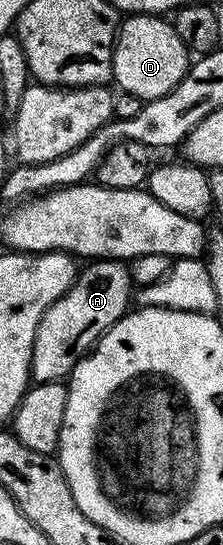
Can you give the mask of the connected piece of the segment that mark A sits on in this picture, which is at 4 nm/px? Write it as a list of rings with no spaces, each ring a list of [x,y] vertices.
[[[103,259],[93,260],[91,263],[79,270],[76,281],[64,294],[55,301],[50,308],[44,312],[38,323],[38,331],[34,335],[32,344],[32,375],[31,380],[39,383],[41,381],[58,381],[67,378],[72,368],[80,362],[99,341],[100,336],[108,328],[119,321],[125,313],[129,312],[128,300],[134,297],[134,282],[129,266],[122,261],[106,261]]]

